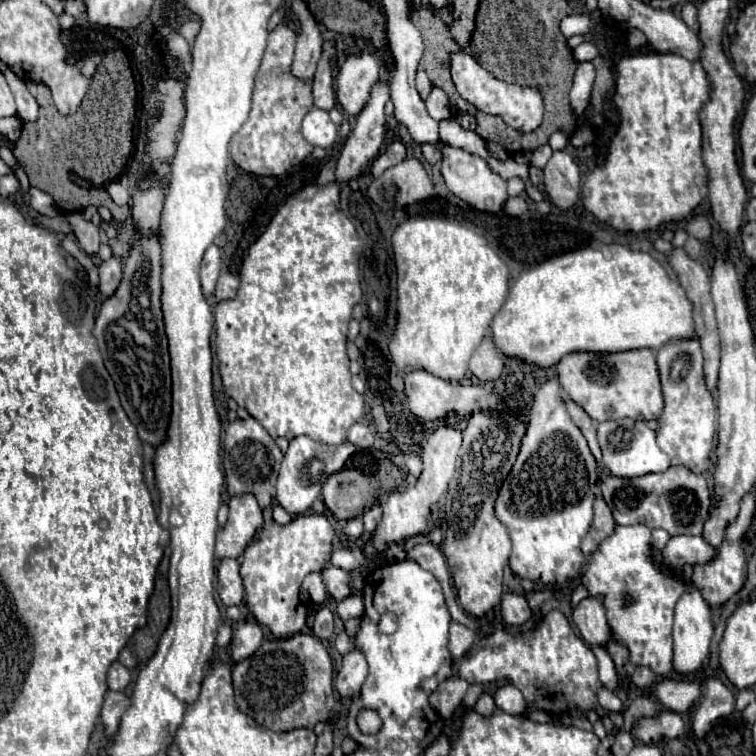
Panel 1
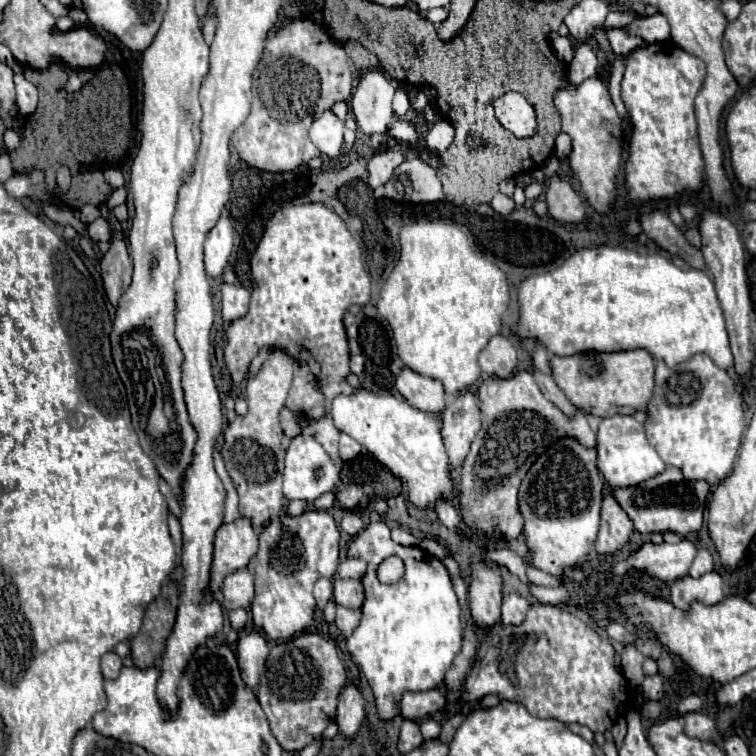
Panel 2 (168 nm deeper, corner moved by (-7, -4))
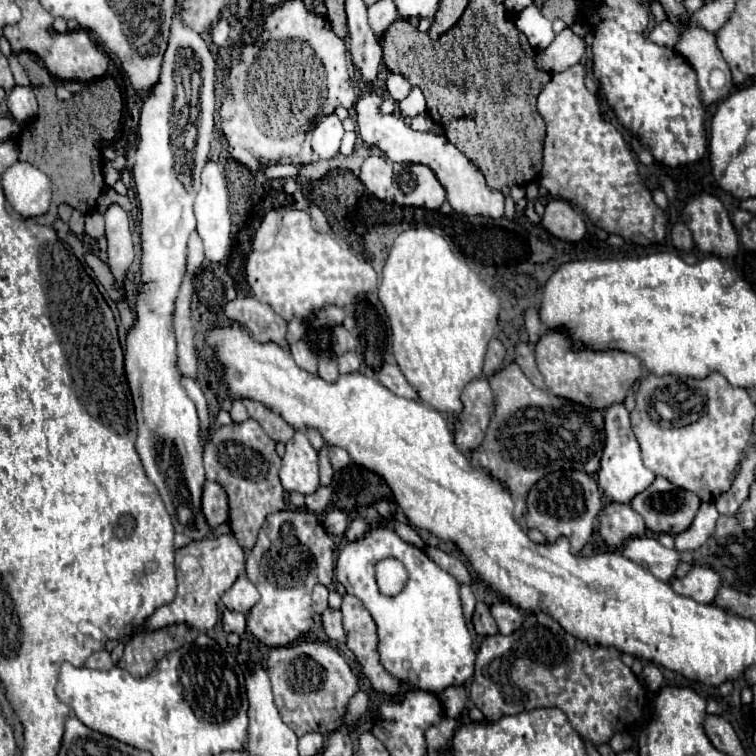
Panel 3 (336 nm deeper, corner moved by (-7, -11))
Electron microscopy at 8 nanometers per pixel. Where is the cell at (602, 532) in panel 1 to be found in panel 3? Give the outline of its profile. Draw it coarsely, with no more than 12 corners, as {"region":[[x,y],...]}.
{"region":[[623,503],[599,513],[599,535],[611,551],[645,535],[643,519]]}

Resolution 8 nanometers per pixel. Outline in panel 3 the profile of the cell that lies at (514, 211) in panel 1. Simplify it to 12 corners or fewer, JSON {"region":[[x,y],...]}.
{"region":[[383,95],[355,105],[367,145],[435,171],[465,215],[503,217],[503,193],[447,137],[411,131]]}

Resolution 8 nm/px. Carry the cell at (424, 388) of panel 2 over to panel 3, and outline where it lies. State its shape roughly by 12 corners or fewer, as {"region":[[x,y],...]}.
{"region":[[385,363],[377,373],[389,391],[419,399],[397,365]]}

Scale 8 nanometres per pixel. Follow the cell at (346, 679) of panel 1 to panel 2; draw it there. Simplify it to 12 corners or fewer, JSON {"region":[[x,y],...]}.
{"region":[[357,686],[339,694],[335,724],[353,740],[365,718]]}

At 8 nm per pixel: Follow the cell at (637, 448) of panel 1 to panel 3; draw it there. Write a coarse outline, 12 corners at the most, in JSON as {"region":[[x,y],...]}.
{"region":[[623,403],[605,411],[597,483],[629,503],[655,481]]}

